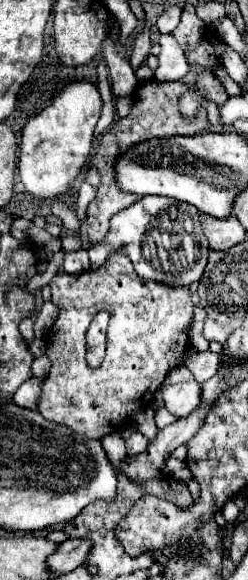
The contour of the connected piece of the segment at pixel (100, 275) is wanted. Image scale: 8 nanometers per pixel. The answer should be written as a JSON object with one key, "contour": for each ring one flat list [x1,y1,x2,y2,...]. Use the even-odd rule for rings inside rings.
{"contour":[[111,255,97,271,85,271,81,275,59,273,49,283,53,291,53,303,59,305,59,317,47,333,47,355,51,359,51,371,41,385,39,413,53,423,65,425,75,433,83,433,89,439,103,439,111,431,121,429,135,411,151,403,151,393,165,381,167,373,189,349,189,325,193,317,193,301,189,289,173,289,153,281,143,283,135,273,131,261,125,255],[99,311,109,311,107,355,99,369,91,369,85,361,85,331]]}

